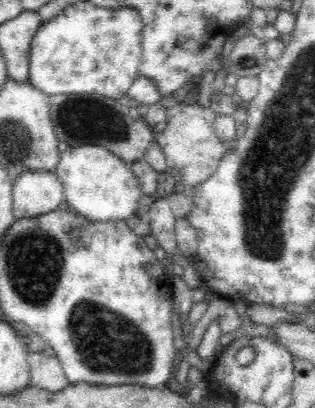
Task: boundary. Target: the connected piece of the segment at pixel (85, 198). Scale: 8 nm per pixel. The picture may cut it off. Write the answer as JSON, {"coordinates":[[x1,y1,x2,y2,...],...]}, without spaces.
{"coordinates":[[77,146,61,154,54,170,64,190,65,204,93,222,124,220,134,216,143,195,130,165,100,146]]}

